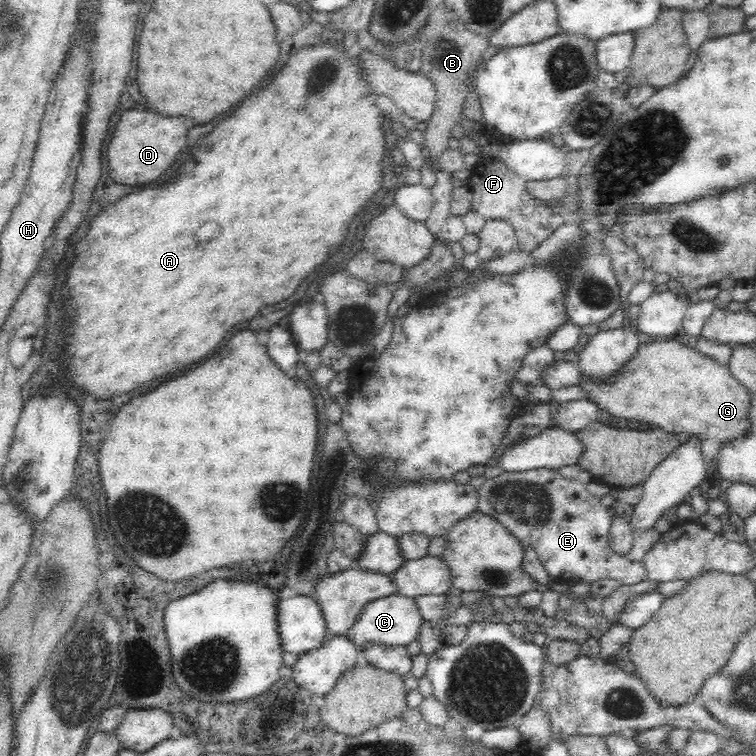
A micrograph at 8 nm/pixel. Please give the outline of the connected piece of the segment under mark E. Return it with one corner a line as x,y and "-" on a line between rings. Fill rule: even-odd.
546,467
525,471
503,471
496,478
485,480
479,489
479,512
498,520
506,529
518,536
525,547
533,547
550,580
563,583
591,583
604,578
620,580
623,585
636,584
647,579
646,564
631,562
611,550
609,531
612,527
614,509
604,507
600,498
592,496
587,484
566,479
556,469

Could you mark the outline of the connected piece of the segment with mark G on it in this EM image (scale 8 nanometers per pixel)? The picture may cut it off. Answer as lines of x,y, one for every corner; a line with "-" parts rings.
652,339
638,346
638,352
628,366
616,378
616,384
594,384
591,380
580,382
588,391
588,399
598,404
602,414
608,413
619,418
645,422
668,434
688,434
703,442
715,442
715,448
729,445
740,438
749,437
754,430
752,406
754,393
738,381
727,363
719,363
714,358
690,348
678,340

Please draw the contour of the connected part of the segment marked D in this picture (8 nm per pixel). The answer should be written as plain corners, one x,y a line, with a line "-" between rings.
136,108
122,112
114,136
106,148
112,178
118,184
148,184
160,178
188,144
188,128
184,118
162,116
158,112
140,112

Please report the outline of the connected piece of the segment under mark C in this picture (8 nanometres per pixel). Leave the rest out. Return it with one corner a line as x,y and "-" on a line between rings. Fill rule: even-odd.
398,593
370,602
345,636
352,639
358,650
368,643
407,646
418,638
424,621
418,601
414,597

